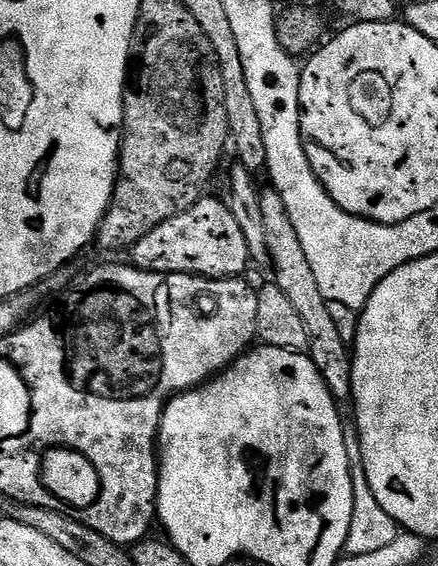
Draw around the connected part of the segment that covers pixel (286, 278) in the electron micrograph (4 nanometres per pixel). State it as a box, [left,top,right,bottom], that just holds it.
[260,188,352,404]

